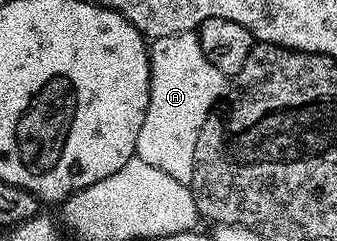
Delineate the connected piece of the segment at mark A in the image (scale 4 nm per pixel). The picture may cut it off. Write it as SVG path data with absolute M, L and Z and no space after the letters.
M196 32L156 38L149 51L149 102L143 127L139 127L136 157L159 167L171 179L189 185L195 171L195 143L217 100L227 93L227 78L203 55Z

